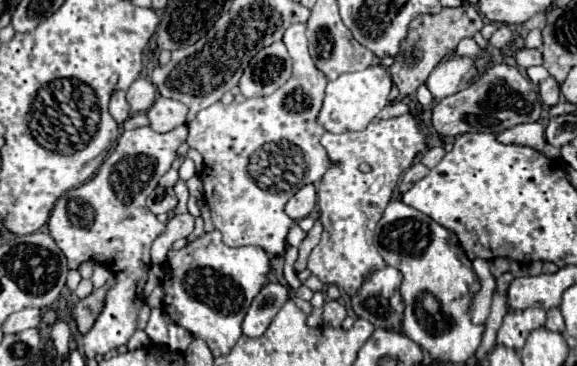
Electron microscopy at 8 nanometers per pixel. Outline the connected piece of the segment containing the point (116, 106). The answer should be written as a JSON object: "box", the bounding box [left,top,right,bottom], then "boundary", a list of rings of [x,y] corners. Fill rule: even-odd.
{"box":[108,90,130,124],"boundary":[[[120,90],[114,92],[112,98],[110,98],[108,110],[110,110],[112,118],[114,118],[118,124],[122,124],[122,122],[130,116],[130,106],[128,106],[128,102],[126,102],[126,94],[120,92]]]}

